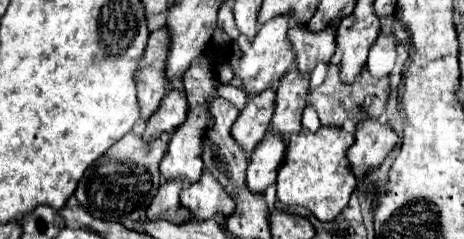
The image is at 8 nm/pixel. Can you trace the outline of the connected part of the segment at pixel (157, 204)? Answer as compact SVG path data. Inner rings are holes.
M166 180L166 182L162 182L162 186L158 188L152 204L148 206L146 216L150 220L164 218L164 220L170 220L170 222L190 220L188 208L184 208L178 200L182 184L184 184L184 180Z

